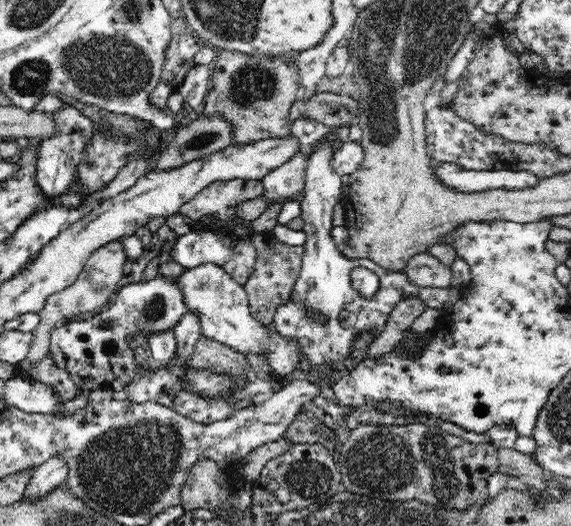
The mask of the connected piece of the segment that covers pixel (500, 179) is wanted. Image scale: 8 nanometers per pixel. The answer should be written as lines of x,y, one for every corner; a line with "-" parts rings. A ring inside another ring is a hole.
453,162
433,163
433,174
437,181
459,193
481,193
491,189
532,189
541,180
526,171
467,170

